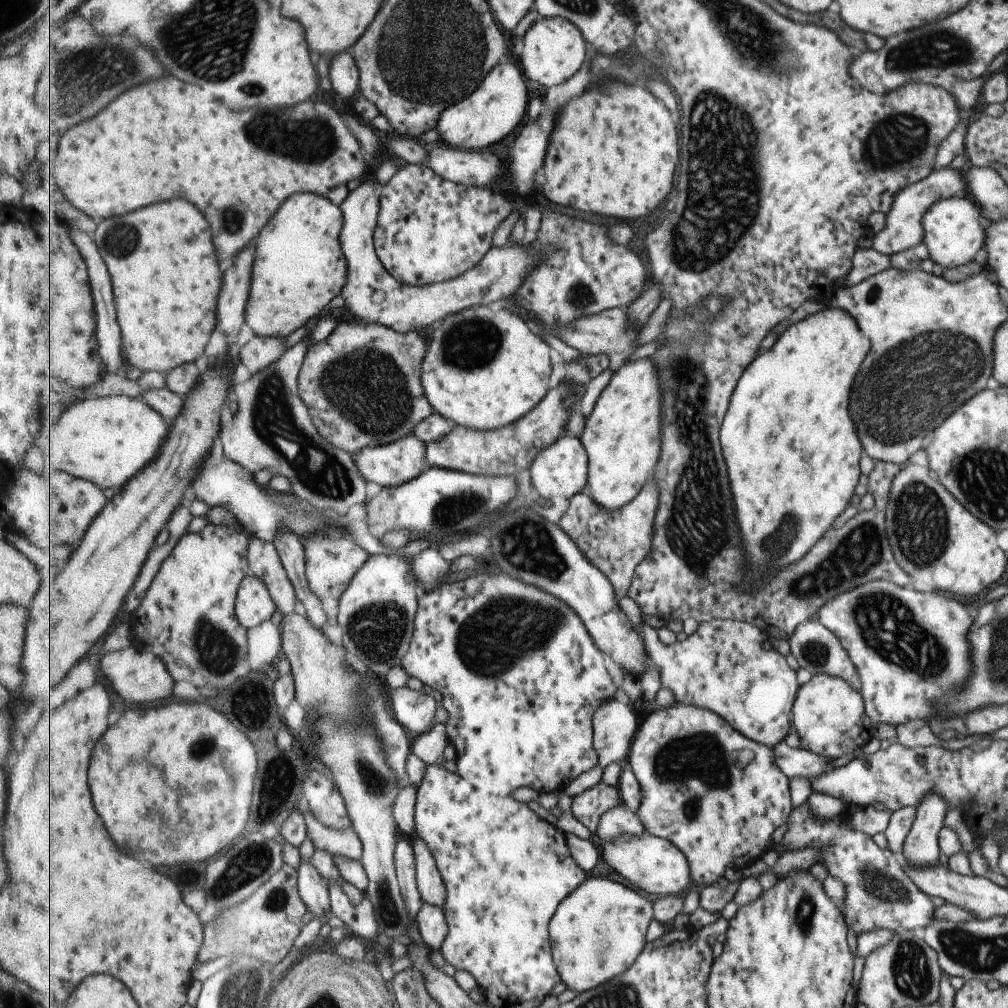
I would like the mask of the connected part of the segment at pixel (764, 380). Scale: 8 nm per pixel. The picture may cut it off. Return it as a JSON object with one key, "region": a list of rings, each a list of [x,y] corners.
{"region":[[[833,305],[792,324],[770,350],[757,356],[739,379],[735,400],[731,400],[731,412],[723,422],[721,440],[737,498],[735,504],[749,562],[755,568],[753,574],[744,577],[744,588],[764,587],[768,578],[776,575],[779,569],[799,562],[821,538],[821,534],[832,526],[831,522],[845,510],[849,498],[853,496],[859,478],[863,440],[857,438],[859,428],[853,428],[855,416],[851,416],[853,422],[849,418],[849,388],[855,388],[855,380],[859,380],[857,370],[859,366],[863,368],[861,360],[867,360],[865,354],[871,356],[867,336],[861,334],[857,321],[850,313]]]}

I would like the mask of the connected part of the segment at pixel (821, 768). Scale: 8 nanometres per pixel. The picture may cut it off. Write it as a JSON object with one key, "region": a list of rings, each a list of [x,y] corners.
{"region":[[[785,741],[778,743],[774,750],[777,764],[791,779],[793,777],[807,777],[811,780],[827,772],[827,758],[812,753],[810,750],[794,749]]]}

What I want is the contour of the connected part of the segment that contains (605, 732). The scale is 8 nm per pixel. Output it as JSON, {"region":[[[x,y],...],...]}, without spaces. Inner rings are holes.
{"region":[[[623,695],[603,703],[594,716],[594,748],[598,752],[599,765],[607,768],[611,763],[627,759],[630,755],[629,748],[632,747],[631,742],[634,741],[639,727],[638,715]]]}

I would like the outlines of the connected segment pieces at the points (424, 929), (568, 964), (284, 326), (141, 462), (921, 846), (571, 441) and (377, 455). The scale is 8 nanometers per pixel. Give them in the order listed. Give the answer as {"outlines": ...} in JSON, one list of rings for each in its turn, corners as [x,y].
{"outlines":[[[[425,902],[418,912],[418,927],[427,946],[440,952],[450,931],[444,908]]],[[[591,877],[563,904],[551,922],[555,964],[567,988],[582,993],[629,970],[647,944],[653,903],[637,890],[609,878]]],[[[315,193],[290,196],[261,231],[253,272],[249,326],[263,336],[289,336],[317,316],[348,283],[348,260],[340,239],[343,210]]],[[[111,395],[105,398],[89,398],[73,404],[55,426],[45,426],[45,430],[39,430],[39,436],[35,438],[35,444],[29,448],[25,458],[25,468],[35,472],[71,473],[73,476],[90,480],[98,484],[102,489],[121,488],[131,478],[137,476],[141,468],[145,468],[149,462],[158,459],[158,454],[165,447],[166,440],[171,432],[171,421],[151,408],[145,400],[127,395]]],[[[930,793],[916,807],[916,815],[900,848],[901,860],[923,869],[938,862],[937,833],[944,826],[944,816],[949,810],[938,793]]],[[[565,434],[555,444],[541,451],[529,470],[531,472],[531,482],[544,500],[548,501],[559,496],[571,499],[575,495],[586,491],[590,471],[590,457],[586,445],[583,444],[580,437]]],[[[413,434],[382,447],[366,448],[355,455],[355,460],[362,475],[369,482],[375,482],[383,488],[396,487],[417,478],[429,468],[427,445],[421,437]]]]}

